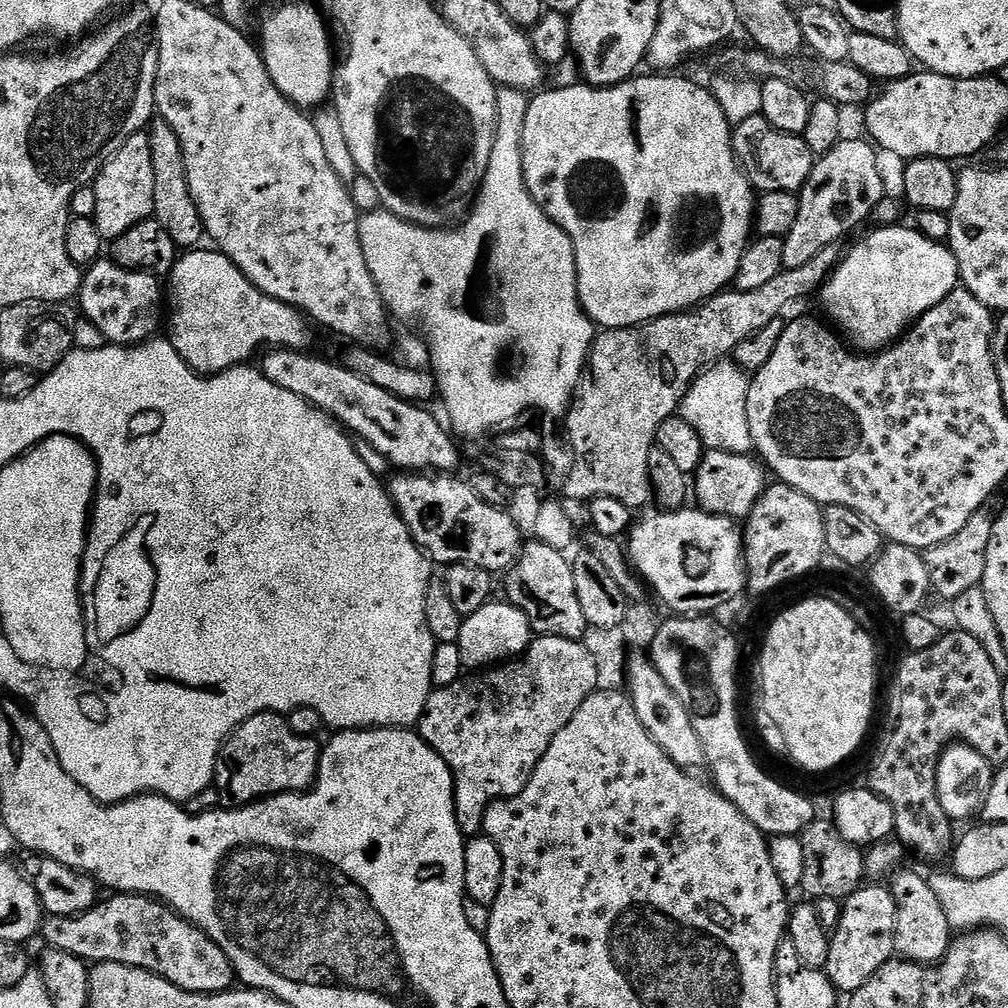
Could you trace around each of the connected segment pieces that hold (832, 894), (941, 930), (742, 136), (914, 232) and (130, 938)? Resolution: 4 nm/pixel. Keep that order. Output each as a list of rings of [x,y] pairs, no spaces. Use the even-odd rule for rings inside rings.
[[[817,818],[810,826],[806,826],[799,835],[802,842],[802,855],[806,867],[802,873],[799,891],[813,901],[834,899],[841,902],[853,896],[865,883],[865,853],[857,845],[846,842],[836,830],[835,824],[828,818]]]
[[[897,871],[890,880],[896,907],[895,955],[914,964],[939,964],[953,942],[954,930],[946,918],[946,910],[942,910],[942,902],[938,902],[938,894],[934,894],[932,880],[904,871]]]
[[[751,116],[746,118],[746,122],[735,125],[734,135],[732,138],[732,147],[736,149],[736,155],[748,177],[752,182],[753,189],[765,192],[794,192],[799,193],[804,187],[804,183],[810,178],[814,157],[810,146],[806,146],[803,136],[795,136],[794,134],[786,134],[782,130],[778,130],[774,126],[770,126],[770,122],[766,122],[764,116]]]
[[[873,227],[869,236],[862,237],[849,252],[847,249],[843,253],[840,263],[832,269],[831,276],[824,281],[818,292],[820,304],[824,307],[823,315],[860,354],[883,352],[885,348],[895,344],[921,316],[938,306],[938,302],[942,302],[942,298],[946,298],[960,284],[958,262],[947,243],[926,238],[915,227],[900,227]]]
[[[112,894],[109,897],[109,900],[101,899],[93,908],[77,916],[48,916],[42,925],[43,943],[92,964],[118,962],[153,972],[187,992],[201,992],[209,996],[211,992],[226,992],[233,987],[234,973],[230,958],[226,958],[222,946],[212,941],[201,928],[184,920],[173,908],[151,896]]]

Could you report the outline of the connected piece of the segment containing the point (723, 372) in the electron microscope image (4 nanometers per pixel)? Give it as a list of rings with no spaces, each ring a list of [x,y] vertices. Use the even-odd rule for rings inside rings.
[[[725,358],[715,364],[709,364],[688,388],[678,414],[694,430],[704,443],[705,449],[713,452],[729,452],[747,456],[753,451],[750,434],[750,418],[746,414],[748,401],[749,373]]]

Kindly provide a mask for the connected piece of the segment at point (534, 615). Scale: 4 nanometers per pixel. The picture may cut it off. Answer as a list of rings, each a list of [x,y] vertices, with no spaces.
[[[529,539],[523,545],[516,563],[508,569],[507,603],[512,604],[530,622],[533,633],[541,636],[561,636],[567,640],[585,639],[584,632],[589,631],[582,606],[578,606],[578,594],[574,586],[574,574],[569,557],[561,549],[546,546],[538,539]]]

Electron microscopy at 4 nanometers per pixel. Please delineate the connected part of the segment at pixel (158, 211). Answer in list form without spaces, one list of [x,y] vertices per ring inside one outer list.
[[[158,118],[149,125],[148,141],[154,165],[153,217],[166,227],[170,238],[173,238],[179,249],[193,249],[199,245],[197,243],[200,240],[203,241],[204,231],[201,216],[190,194],[185,155],[182,154],[180,139],[166,121]]]

